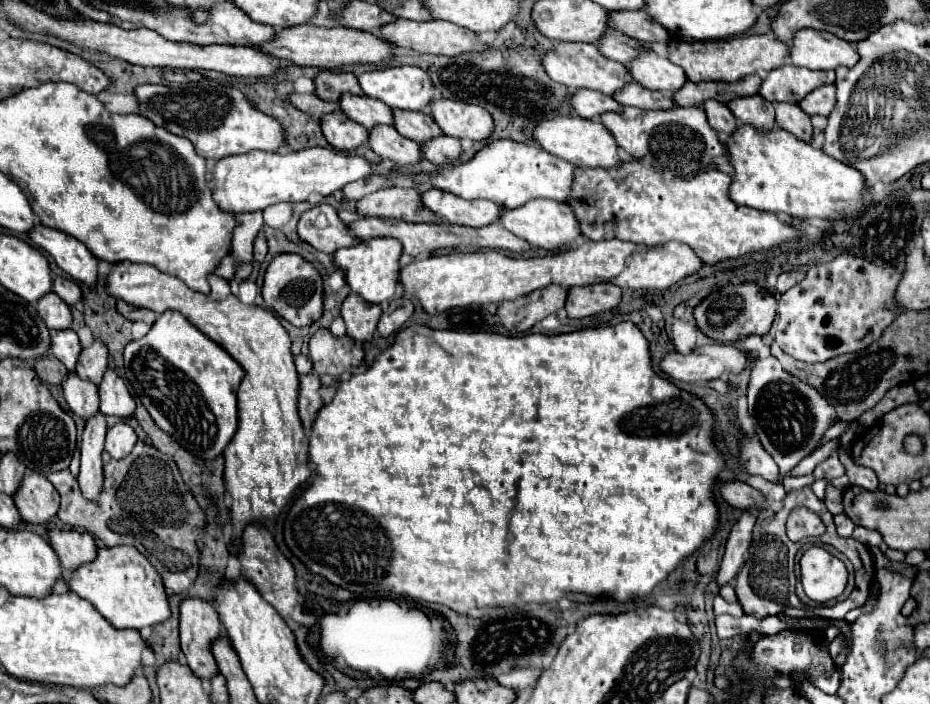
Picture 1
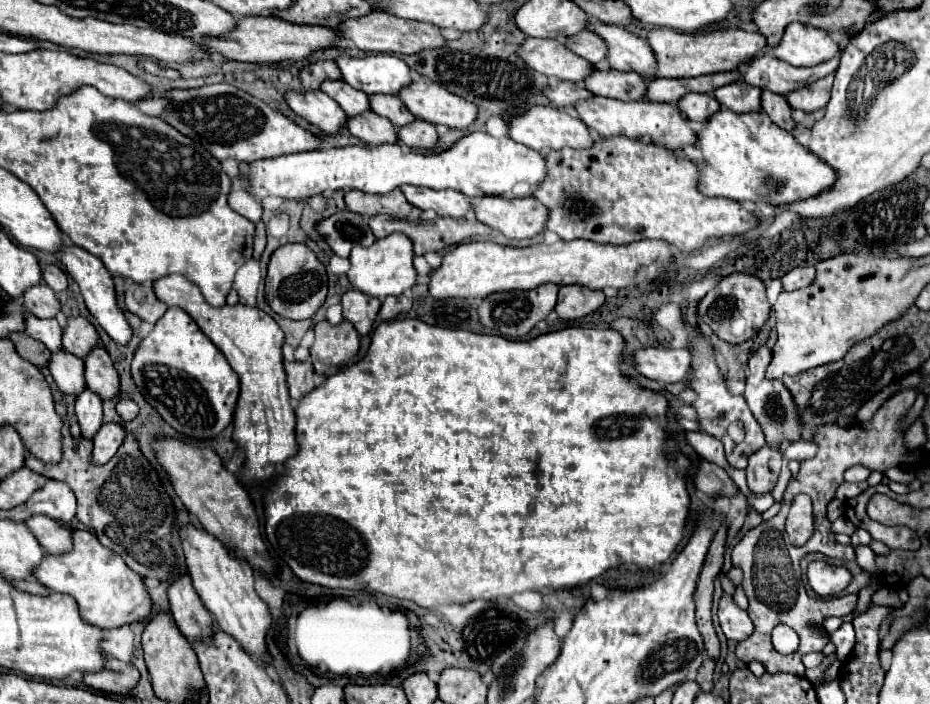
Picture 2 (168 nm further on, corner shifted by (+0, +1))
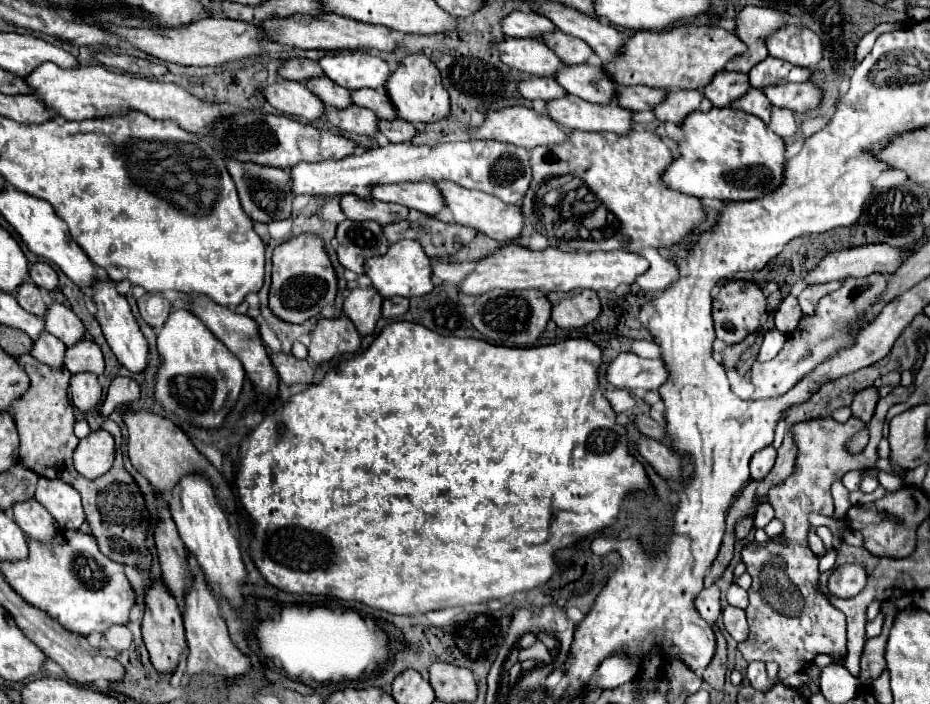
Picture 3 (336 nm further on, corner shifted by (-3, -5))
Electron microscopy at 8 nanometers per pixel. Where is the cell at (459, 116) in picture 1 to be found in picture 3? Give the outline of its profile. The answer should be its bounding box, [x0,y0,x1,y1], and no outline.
[386,55,450,123]

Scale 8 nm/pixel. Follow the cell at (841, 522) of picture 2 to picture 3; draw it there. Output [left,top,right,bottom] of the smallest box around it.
[808,529,824,555]

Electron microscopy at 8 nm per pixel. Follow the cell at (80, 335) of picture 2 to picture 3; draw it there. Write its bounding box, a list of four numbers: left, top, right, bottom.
[44,301,84,347]

